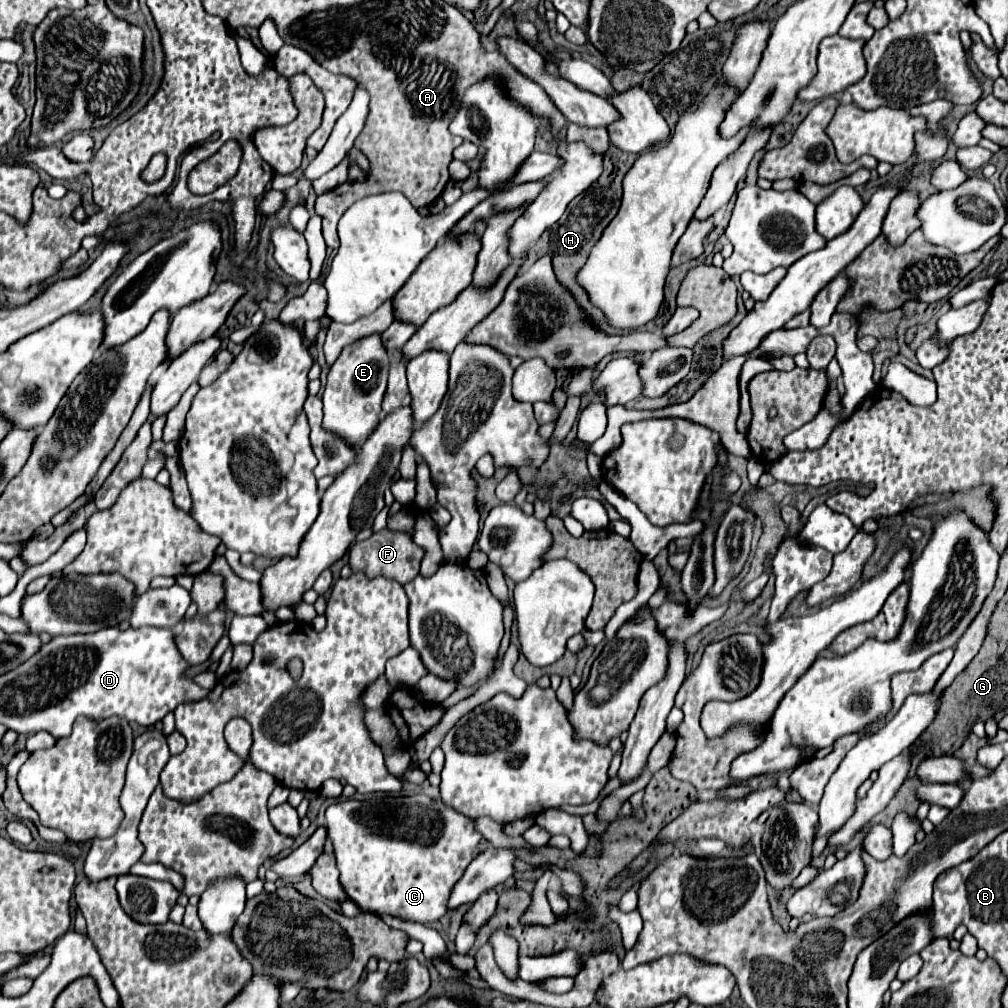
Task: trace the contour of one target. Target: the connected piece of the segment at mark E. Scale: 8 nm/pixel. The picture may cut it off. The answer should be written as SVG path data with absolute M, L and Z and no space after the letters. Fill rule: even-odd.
M372 333L344 347L336 363L330 367L328 383L322 395L324 429L336 431L336 435L348 439L348 443L358 447L378 425L380 403L386 391L388 365L388 351L380 333Z

